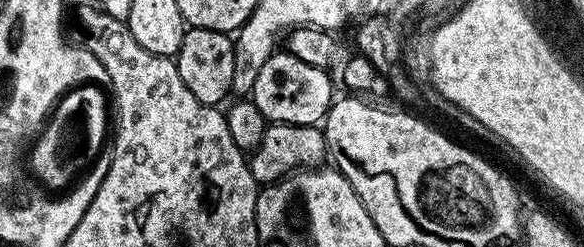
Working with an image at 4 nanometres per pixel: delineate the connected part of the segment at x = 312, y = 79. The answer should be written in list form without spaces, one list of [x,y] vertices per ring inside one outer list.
[[[276,51],[267,60],[265,67],[257,71],[257,79],[249,97],[268,122],[318,126],[333,104],[331,87],[333,80],[328,70],[309,67],[309,63],[301,63],[301,59],[294,57],[289,51]]]

